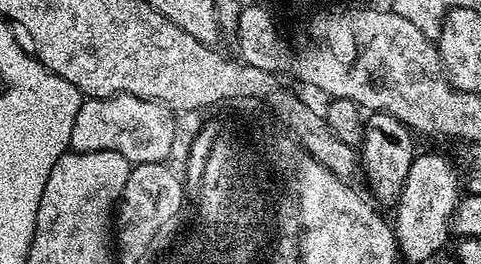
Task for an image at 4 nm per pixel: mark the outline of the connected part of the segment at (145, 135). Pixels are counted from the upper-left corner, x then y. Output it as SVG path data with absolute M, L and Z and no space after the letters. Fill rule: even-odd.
M114 95L110 99L87 98L76 113L69 150L80 153L115 151L131 165L166 163L174 151L174 123L170 118L171 112L163 104L135 95Z

